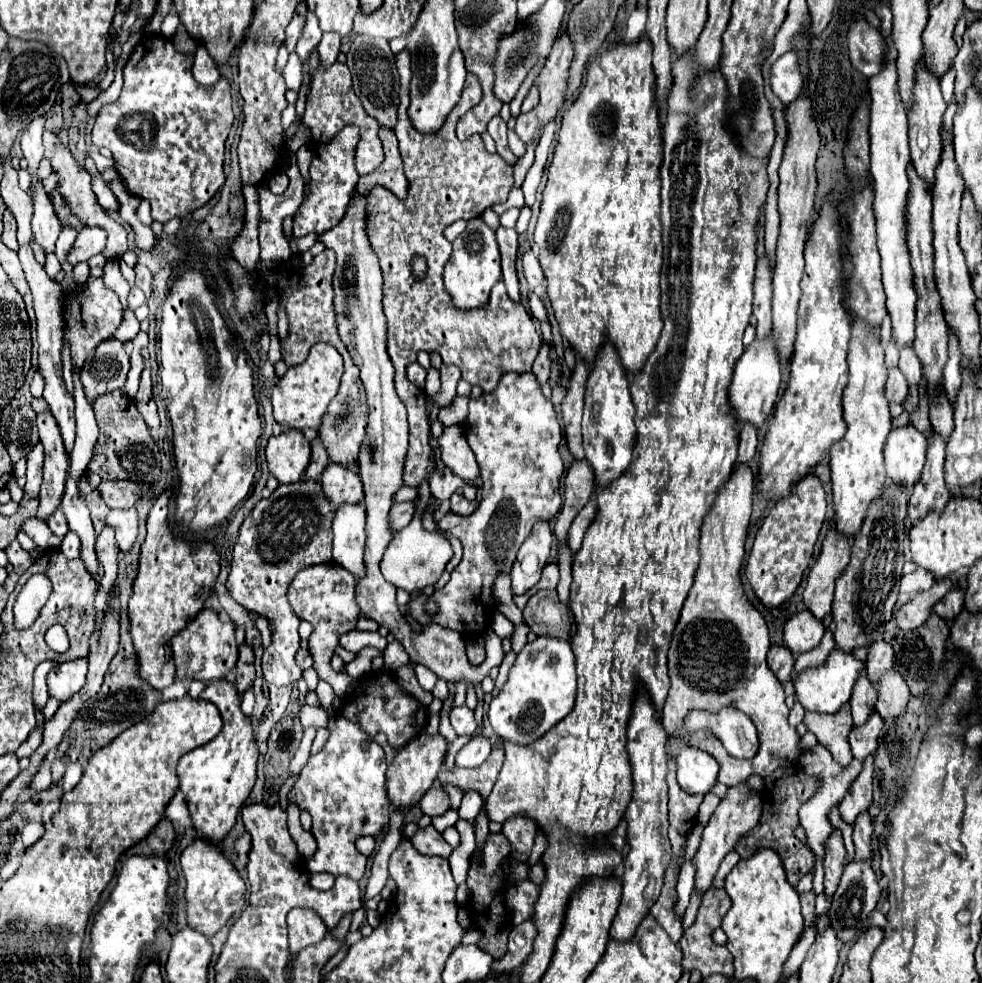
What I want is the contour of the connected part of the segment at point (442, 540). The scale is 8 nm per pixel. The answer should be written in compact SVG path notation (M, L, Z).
M423 481L421 484L419 496L413 520L409 522L409 526L405 530L399 530L395 534L395 538L389 542L385 556L381 560L381 572L383 572L385 580L407 592L415 592L415 590L423 590L425 586L433 586L441 578L447 562L453 556L453 548L447 542L447 538L441 532L425 530L421 524L422 513L430 496L428 481Z

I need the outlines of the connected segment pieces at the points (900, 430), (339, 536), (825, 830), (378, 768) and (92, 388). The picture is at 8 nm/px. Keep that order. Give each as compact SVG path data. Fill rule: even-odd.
M911 424L893 426L885 442L885 470L893 482L917 484L925 464L927 438Z
M341 504L333 516L333 560L355 578L365 574L365 506Z
M815 744L811 750L807 750L803 756L801 756L801 766L803 766L803 772L809 774L809 776L817 776L821 780L819 788L815 790L815 794L799 808L799 822L801 826L807 830L807 838L809 838L809 844L813 848L813 852L819 856L819 860L823 860L823 840L825 836L829 836L829 832L833 830L833 826L829 824L827 820L827 812L831 810L831 806L839 804L841 798L845 796L845 792L849 790L853 778L861 772L861 760L853 758L847 766L841 766L833 760L831 752L825 750L821 744Z
M331 702L323 704L323 708L329 712L329 740L325 744L325 748L319 754L313 754L307 762L307 766L303 768L299 780L293 784L293 788L289 790L289 804L295 804L301 812L309 812L313 818L313 828L311 834L317 840L317 852L315 856L307 862L311 872L329 872L333 876L349 876L353 880L361 880L367 868L367 856L363 856L357 848L355 848L355 840L359 836L379 836L383 832L383 828L389 824L389 798L387 798L387 788L385 788L385 772L387 772L387 764L385 764L385 752L383 748L365 732L361 732L357 728L357 724L337 716L337 710L331 708ZM369 740L369 750L361 750L361 742Z
M107 340L89 356L89 364L81 370L81 384L87 402L93 402L105 392L123 388L129 372L129 356L119 340Z

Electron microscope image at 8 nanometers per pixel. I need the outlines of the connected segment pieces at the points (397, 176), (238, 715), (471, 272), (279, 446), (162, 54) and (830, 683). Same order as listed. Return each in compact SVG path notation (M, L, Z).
M379 128L379 138L383 142L383 150L385 150L385 160L381 164L381 168L377 168L377 172L361 176L359 178L359 192L367 192L373 186L383 186L387 190L391 190L397 198L405 198L407 196L407 178L403 172L403 162L399 156L399 148L397 148L397 138L393 130L387 128Z
M217 680L209 682L199 698L213 702L223 718L223 728L219 736L215 736L205 746L199 746L185 756L181 756L177 766L177 776L181 782L181 790L187 798L193 828L199 836L207 836L213 842L225 838L225 834L235 826L235 818L243 802L247 800L253 784L255 784L255 768L257 768L257 742L253 738L251 718L241 712L241 696L233 682Z
M471 218L465 232L453 240L453 254L445 266L443 280L445 288L459 308L471 310L487 304L491 288L501 280L501 254L495 232L483 222L483 218Z
M285 430L279 436L273 436L269 440L265 456L271 474L281 484L299 482L309 464L311 444L309 440L305 440L303 432Z
M149 34L135 46L123 68L123 92L119 100L105 104L93 124L93 144L107 146L113 152L115 168L129 190L151 202L151 216L165 224L173 216L187 216L207 204L225 182L223 150L233 124L229 80L219 78L213 86L201 86L191 72L193 54L175 50L173 40L163 34Z
M835 648L835 652L829 652L827 660L819 664L817 668L805 668L801 674L793 676L793 686L795 686L795 698L801 702L805 710L811 712L827 712L833 714L837 712L843 704L849 702L851 688L857 682L859 672L865 668L863 662L853 658L849 652L843 652Z

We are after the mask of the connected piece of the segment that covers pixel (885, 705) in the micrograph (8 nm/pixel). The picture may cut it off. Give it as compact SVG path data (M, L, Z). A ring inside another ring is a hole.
M887 670L879 680L877 696L879 698L875 710L881 714L883 720L895 720L899 714L903 714L907 706L909 688L897 670Z

